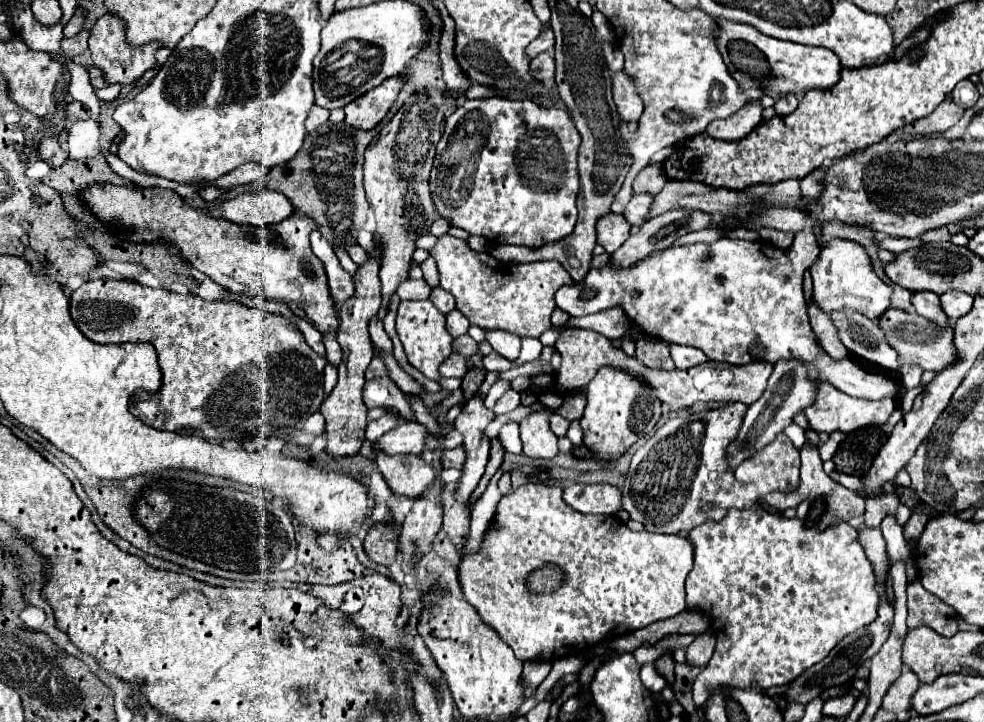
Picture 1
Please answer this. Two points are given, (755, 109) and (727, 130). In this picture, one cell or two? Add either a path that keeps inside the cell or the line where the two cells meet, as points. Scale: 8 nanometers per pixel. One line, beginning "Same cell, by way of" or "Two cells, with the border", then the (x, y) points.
Same cell, by way of (732, 130)

